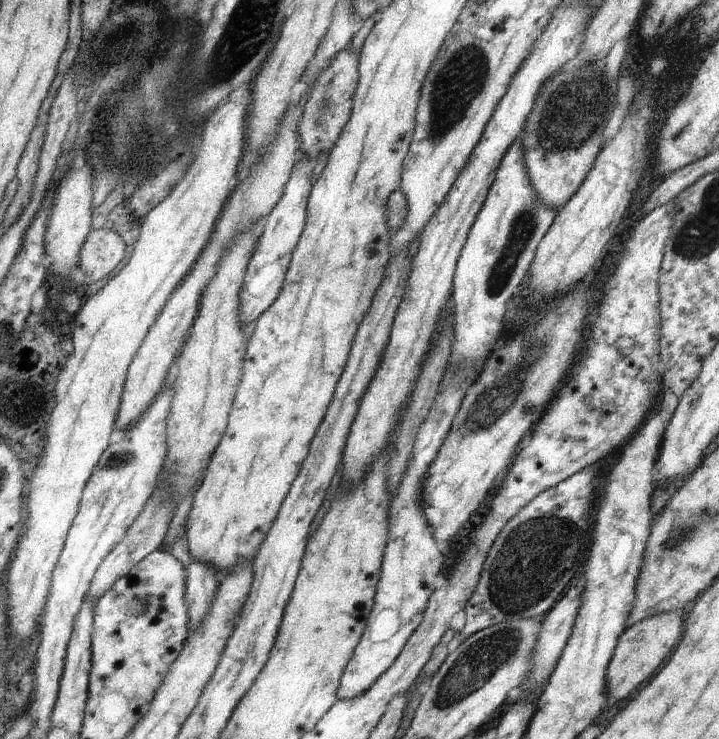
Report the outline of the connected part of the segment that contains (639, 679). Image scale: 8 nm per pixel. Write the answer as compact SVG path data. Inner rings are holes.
M669 611L654 614L651 618L645 618L633 626L629 626L617 638L617 644L612 658L609 660L605 680L609 690L609 700L617 702L627 698L639 684L643 684L651 674L657 672L657 668L663 664L665 656L671 653L681 638L680 612Z

